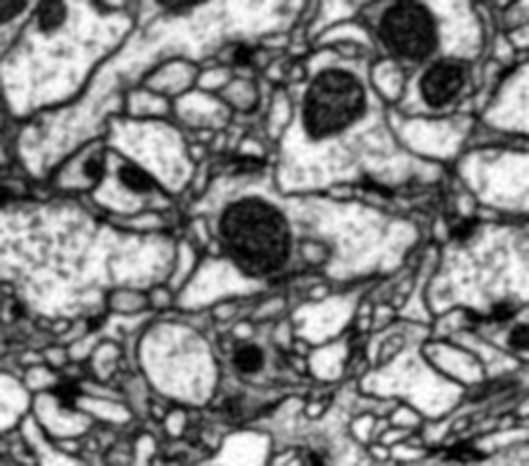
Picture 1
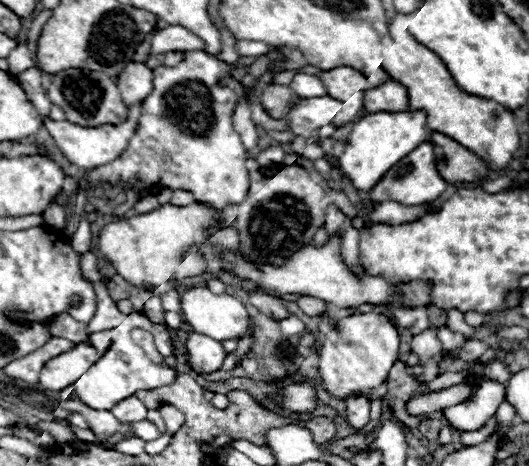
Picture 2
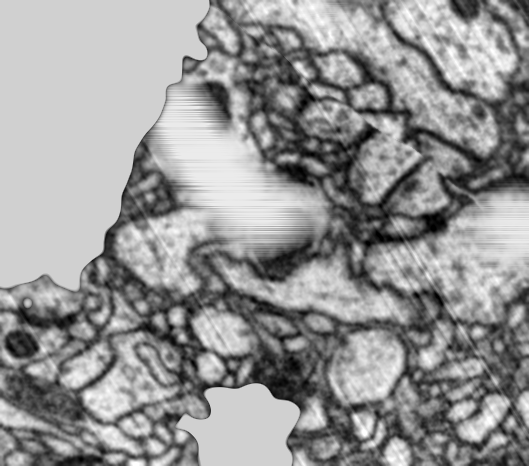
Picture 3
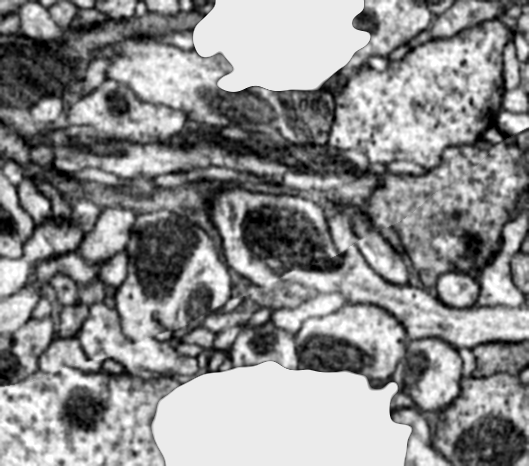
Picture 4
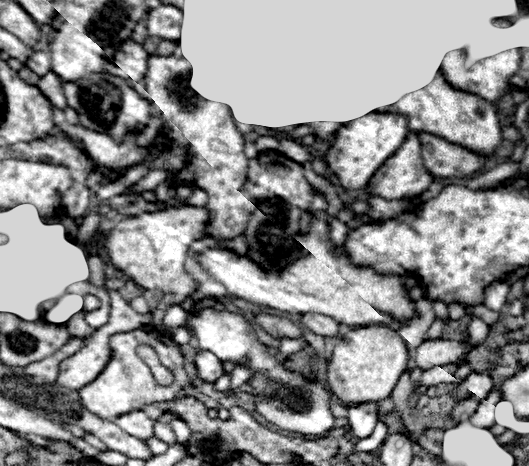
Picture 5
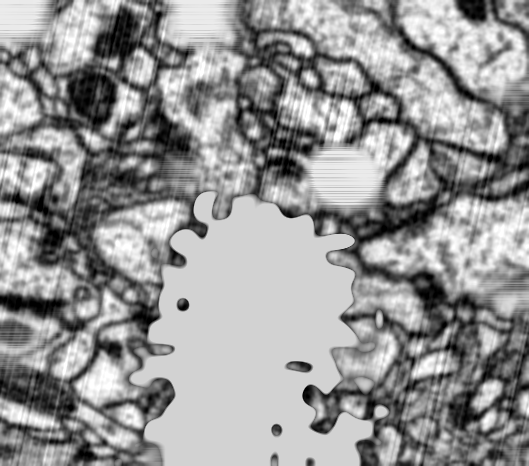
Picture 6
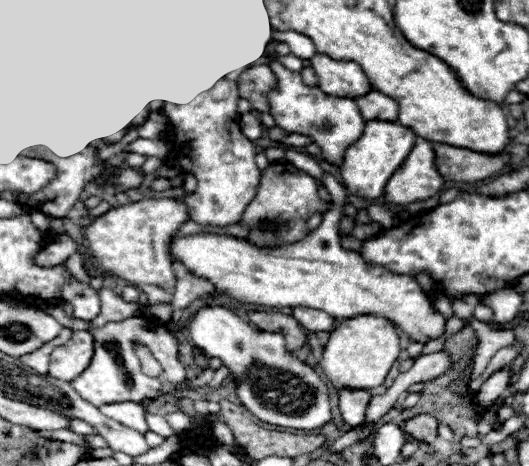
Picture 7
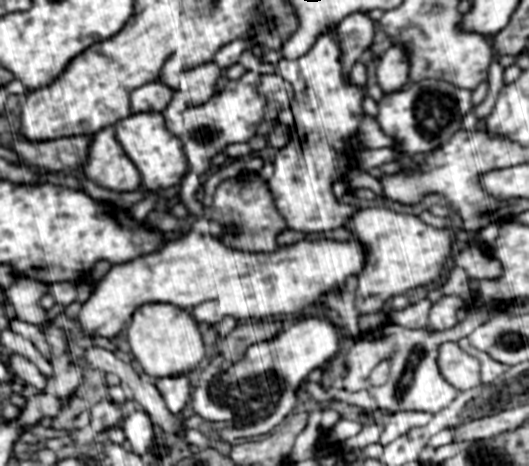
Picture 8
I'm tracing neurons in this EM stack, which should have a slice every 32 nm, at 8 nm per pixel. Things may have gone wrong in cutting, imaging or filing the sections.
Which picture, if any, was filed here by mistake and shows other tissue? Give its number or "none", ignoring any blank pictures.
4

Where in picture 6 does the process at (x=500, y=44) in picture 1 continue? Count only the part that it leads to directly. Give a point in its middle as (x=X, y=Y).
(x=31, y=58)

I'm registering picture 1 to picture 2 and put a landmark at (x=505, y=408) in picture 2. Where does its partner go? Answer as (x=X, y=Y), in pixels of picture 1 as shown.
(x=29, y=415)

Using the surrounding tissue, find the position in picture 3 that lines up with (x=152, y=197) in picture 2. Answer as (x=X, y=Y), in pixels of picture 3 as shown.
(x=169, y=199)

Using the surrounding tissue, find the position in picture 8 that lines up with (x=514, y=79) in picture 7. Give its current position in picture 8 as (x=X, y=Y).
(x=13, y=70)

